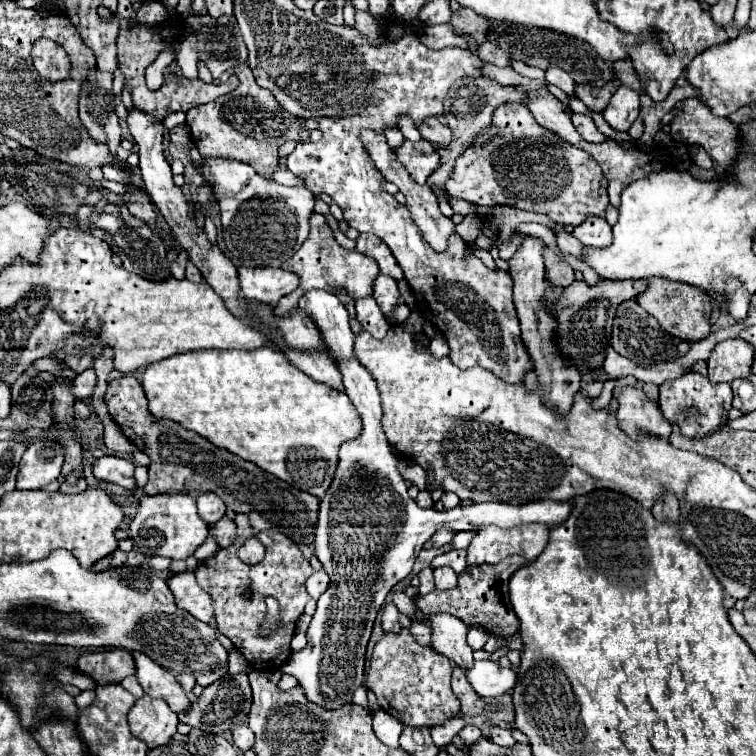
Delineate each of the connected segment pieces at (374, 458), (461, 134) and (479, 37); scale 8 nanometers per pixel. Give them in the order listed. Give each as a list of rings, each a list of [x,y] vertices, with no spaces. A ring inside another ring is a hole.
[[[308,291],[300,299],[300,309],[316,321],[324,345],[336,367],[342,373],[344,393],[350,397],[362,419],[362,435],[356,441],[346,441],[340,447],[340,463],[336,477],[320,501],[320,517],[316,529],[316,557],[330,575],[330,587],[320,595],[318,609],[308,627],[308,647],[292,653],[280,667],[298,679],[308,701],[322,709],[338,709],[352,703],[354,689],[364,683],[364,655],[372,635],[374,619],[392,591],[392,587],[408,577],[424,543],[442,527],[456,531],[478,531],[480,527],[496,525],[512,529],[524,523],[542,523],[556,527],[568,519],[570,501],[532,501],[524,505],[508,503],[474,503],[460,505],[448,511],[420,509],[408,497],[408,485],[396,471],[398,459],[390,453],[390,443],[382,429],[382,405],[376,381],[360,365],[354,355],[354,333],[350,331],[348,313],[340,299],[328,291]]]
[[[466,77],[466,79],[460,79],[452,85],[452,89],[448,91],[448,97],[444,99],[444,123],[452,129],[452,143],[448,145],[448,149],[440,151],[442,159],[440,159],[440,165],[438,169],[428,177],[428,187],[434,191],[436,187],[442,189],[444,197],[448,199],[448,193],[446,193],[446,181],[450,179],[450,173],[454,169],[454,163],[456,159],[470,147],[474,145],[474,139],[484,133],[486,129],[490,129],[490,117],[492,117],[492,111],[502,105],[502,103],[508,103],[508,101],[516,101],[516,103],[522,103],[522,93],[514,87],[504,87],[492,79],[486,79],[486,77]]]
[[[462,7],[460,11],[456,11],[456,13],[452,15],[452,19],[450,19],[450,25],[452,25],[456,31],[474,37],[476,45],[482,45],[482,43],[486,41],[488,19],[480,17],[480,15],[474,13],[472,9],[464,9],[464,7]]]

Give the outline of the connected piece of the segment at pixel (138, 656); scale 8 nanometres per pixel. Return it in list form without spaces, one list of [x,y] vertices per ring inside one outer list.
[[[132,651],[136,663],[136,679],[142,679],[144,693],[164,699],[176,713],[188,709],[190,701],[186,699],[184,689],[178,685],[174,673],[160,667],[156,661],[146,657],[142,651]]]

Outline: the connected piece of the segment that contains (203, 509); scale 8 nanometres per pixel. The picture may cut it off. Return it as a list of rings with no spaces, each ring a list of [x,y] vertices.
[[[202,493],[198,499],[198,515],[208,523],[214,525],[218,519],[224,517],[226,513],[226,505],[220,497],[212,495],[212,493]]]

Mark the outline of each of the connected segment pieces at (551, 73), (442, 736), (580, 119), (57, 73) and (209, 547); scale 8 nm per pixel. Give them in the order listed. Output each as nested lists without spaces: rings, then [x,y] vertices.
[[[550,65],[550,67],[548,67],[546,79],[548,79],[550,85],[560,87],[568,97],[574,97],[574,95],[576,95],[576,93],[574,93],[574,81],[572,81],[572,77],[570,77],[566,71],[562,71],[558,65]]]
[[[452,717],[452,719],[448,719],[446,723],[434,727],[434,729],[432,729],[432,741],[434,741],[434,745],[442,749],[444,745],[448,745],[448,743],[452,741],[454,735],[458,735],[458,731],[460,731],[464,725],[466,725],[464,719]]]
[[[572,115],[572,123],[574,123],[574,127],[578,129],[578,133],[582,135],[582,139],[584,141],[588,141],[588,143],[600,143],[600,141],[604,141],[606,137],[596,129],[596,125],[594,125],[594,121],[592,121],[592,117],[590,115]]]
[[[40,39],[32,47],[34,69],[48,81],[62,81],[70,73],[70,59],[60,45],[52,45],[50,39]]]
[[[208,535],[206,541],[198,547],[198,549],[194,552],[194,557],[202,562],[214,555],[214,553],[219,549],[214,537],[212,535]]]

